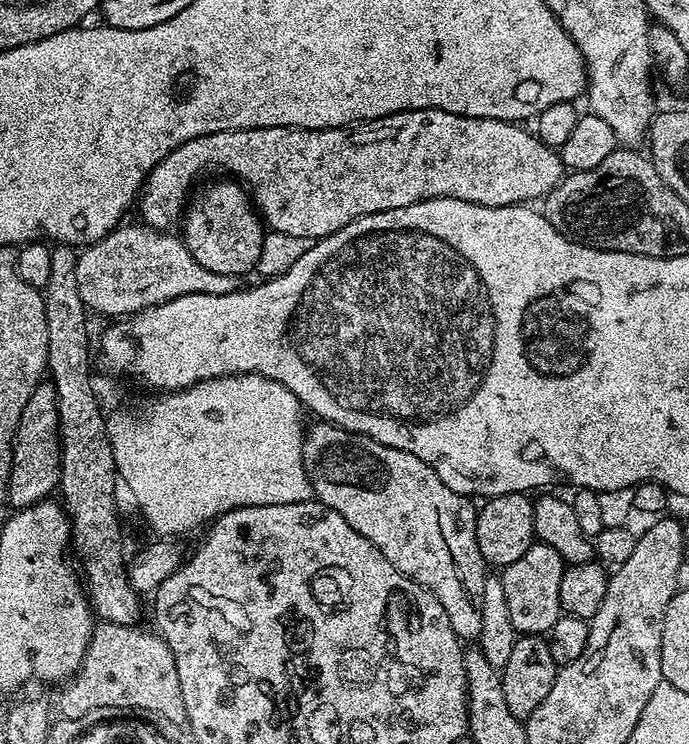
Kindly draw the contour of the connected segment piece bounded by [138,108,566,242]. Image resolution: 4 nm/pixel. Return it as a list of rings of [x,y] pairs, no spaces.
[[[411,108],[408,112],[395,112],[389,116],[383,116],[377,120],[366,120],[363,124],[353,124],[347,128],[247,128],[237,132],[215,132],[209,136],[199,136],[190,142],[182,142],[177,148],[170,150],[170,154],[166,154],[166,158],[162,158],[162,162],[158,162],[158,166],[154,166],[154,170],[150,170],[150,174],[144,180],[143,189],[138,197],[139,219],[147,224],[149,228],[175,229],[175,224],[177,227],[181,223],[182,213],[193,195],[194,187],[192,188],[192,183],[199,176],[206,175],[207,172],[220,172],[216,174],[227,174],[232,178],[239,177],[243,187],[248,189],[256,211],[260,213],[271,231],[281,231],[295,237],[308,238],[313,242],[320,240],[323,236],[329,236],[338,230],[342,230],[342,226],[346,226],[363,216],[378,214],[386,210],[398,210],[402,206],[410,206],[420,200],[436,200],[440,196],[470,202],[478,206],[490,206],[491,208],[494,206],[510,206],[521,202],[540,202],[550,194],[550,190],[554,190],[554,186],[558,186],[561,180],[564,179],[566,169],[564,163],[560,161],[560,153],[557,149],[547,148],[536,135],[529,129],[527,132],[524,128],[527,127],[510,120],[470,118],[469,116],[450,114],[446,110],[438,110],[437,108]]]

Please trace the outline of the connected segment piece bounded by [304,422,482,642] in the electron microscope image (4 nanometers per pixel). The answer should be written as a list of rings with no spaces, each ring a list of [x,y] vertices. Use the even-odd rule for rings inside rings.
[[[316,422],[304,433],[304,465],[306,474],[312,483],[312,495],[320,503],[330,506],[330,510],[338,510],[362,538],[369,540],[402,574],[406,574],[414,582],[418,582],[446,610],[446,618],[450,618],[450,626],[454,626],[454,634],[464,642],[479,641],[482,634],[482,592],[472,592],[458,568],[458,562],[444,538],[444,530],[462,530],[468,532],[468,538],[476,537],[477,505],[471,499],[446,486],[442,478],[422,458],[414,458],[414,454],[406,454],[406,450],[394,450],[394,446],[382,446],[382,442],[374,442],[369,436],[359,436],[356,432],[348,432],[337,424]]]

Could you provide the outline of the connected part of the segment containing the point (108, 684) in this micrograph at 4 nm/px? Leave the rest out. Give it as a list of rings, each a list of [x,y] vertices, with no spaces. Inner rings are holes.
[[[97,623],[80,668],[59,692],[58,712],[66,719],[82,718],[98,706],[120,706],[137,708],[143,714],[164,711],[164,716],[170,716],[171,720],[186,720],[182,686],[178,686],[178,666],[174,666],[170,646],[155,631],[147,632],[144,626],[135,624]]]

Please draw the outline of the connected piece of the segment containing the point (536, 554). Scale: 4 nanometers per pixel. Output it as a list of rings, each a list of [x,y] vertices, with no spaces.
[[[533,542],[530,550],[522,554],[510,566],[502,569],[500,581],[506,590],[506,606],[510,609],[510,622],[514,622],[517,633],[526,636],[544,636],[558,622],[562,615],[558,590],[562,583],[562,574],[566,567],[554,546]]]

